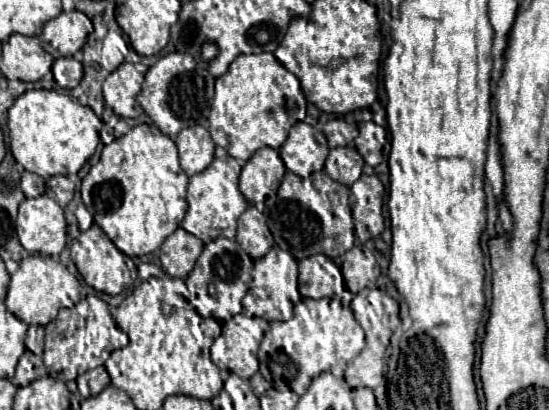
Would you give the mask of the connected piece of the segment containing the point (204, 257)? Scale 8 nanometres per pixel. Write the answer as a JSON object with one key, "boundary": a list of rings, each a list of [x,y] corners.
{"boundary":[[[228,238],[212,240],[204,246],[194,270],[186,278],[186,286],[190,290],[190,304],[204,318],[214,318],[218,322],[230,320],[242,310],[242,298],[250,288],[252,264],[252,258],[238,246],[238,242]]]}

